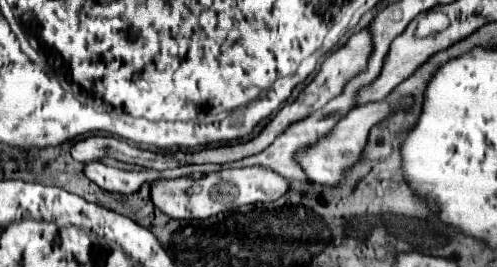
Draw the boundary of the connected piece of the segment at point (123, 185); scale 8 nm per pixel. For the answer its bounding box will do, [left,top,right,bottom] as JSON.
[83,161,201,193]

